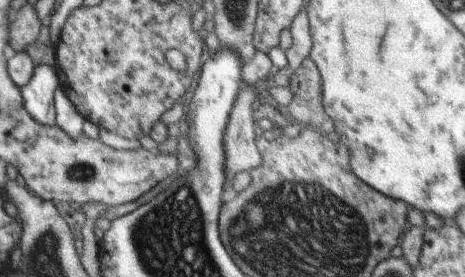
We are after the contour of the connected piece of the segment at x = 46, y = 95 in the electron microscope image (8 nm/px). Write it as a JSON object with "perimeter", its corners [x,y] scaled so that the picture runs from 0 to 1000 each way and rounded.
{"perimeter":[[[86,224],[75,235],[69,285],[45,314],[56,394],[92,448],[120,444],[116,336],[131,318],[120,235]]]}

